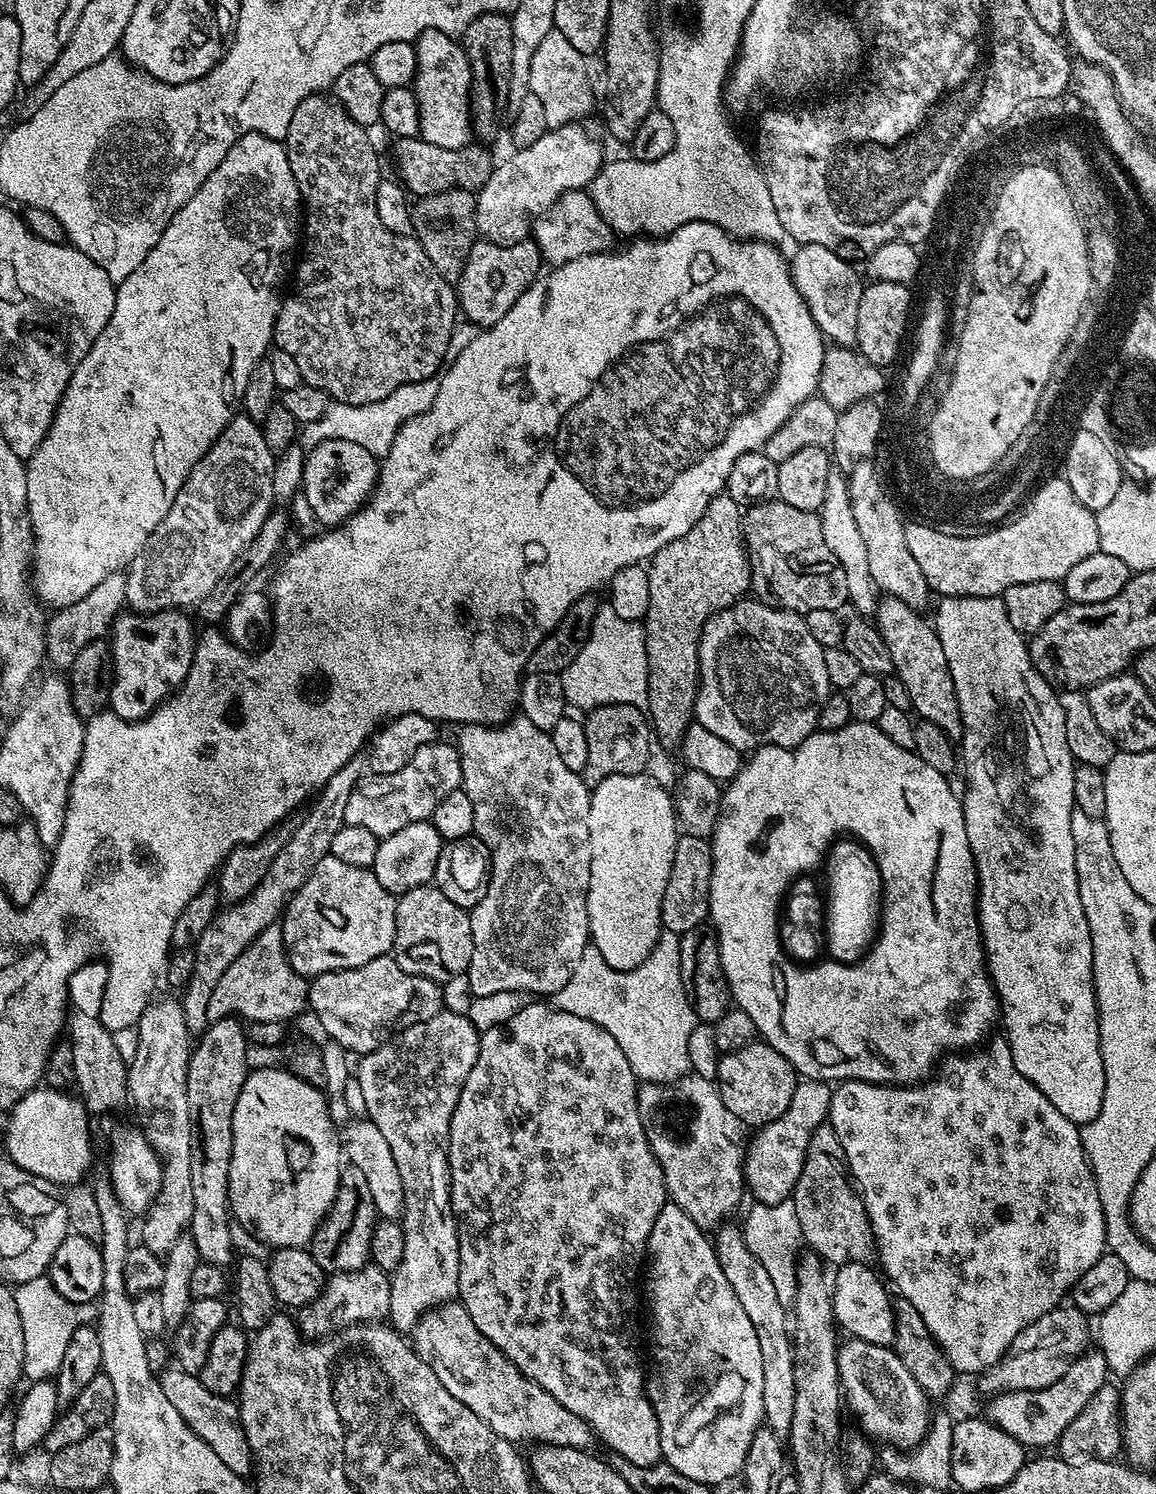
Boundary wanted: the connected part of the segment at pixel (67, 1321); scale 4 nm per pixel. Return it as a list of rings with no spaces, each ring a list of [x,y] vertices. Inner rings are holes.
[[[47,1275],[34,1278],[28,1284],[17,1284],[14,1291],[18,1318],[22,1318],[23,1375],[32,1382],[47,1380],[59,1372],[62,1354],[66,1354],[66,1346],[70,1346],[74,1330],[78,1330],[84,1324],[92,1324],[97,1319],[97,1309],[92,1304],[75,1304],[62,1298],[62,1294],[54,1290]]]

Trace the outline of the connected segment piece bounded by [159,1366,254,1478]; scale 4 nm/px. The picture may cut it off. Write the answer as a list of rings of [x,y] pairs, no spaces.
[[[179,1366],[171,1367],[165,1370],[164,1376],[162,1372],[159,1381],[164,1388],[166,1398],[174,1402],[174,1410],[182,1414],[186,1426],[190,1426],[190,1430],[194,1430],[198,1438],[207,1442],[214,1450],[214,1454],[218,1454],[218,1458],[222,1458],[222,1462],[226,1462],[226,1466],[234,1470],[234,1474],[245,1478],[251,1477],[254,1472],[254,1457],[246,1442],[244,1427],[240,1424],[237,1405],[229,1397],[219,1396],[206,1390],[206,1386],[202,1386],[199,1375],[186,1372]]]

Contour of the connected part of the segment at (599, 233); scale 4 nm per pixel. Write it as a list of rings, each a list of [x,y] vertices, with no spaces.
[[[587,191],[567,192],[550,206],[542,216],[536,219],[530,233],[540,247],[540,255],[549,265],[565,264],[574,258],[589,256],[595,252],[606,252],[613,247],[614,231],[602,214],[595,208]]]

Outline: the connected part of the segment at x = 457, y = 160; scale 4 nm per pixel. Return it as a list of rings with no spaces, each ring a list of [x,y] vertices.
[[[402,136],[396,143],[396,168],[399,179],[413,197],[429,196],[460,188],[466,192],[476,192],[490,178],[494,159],[487,147],[469,146],[458,150],[442,150],[442,146],[430,146],[430,142],[414,136]]]

